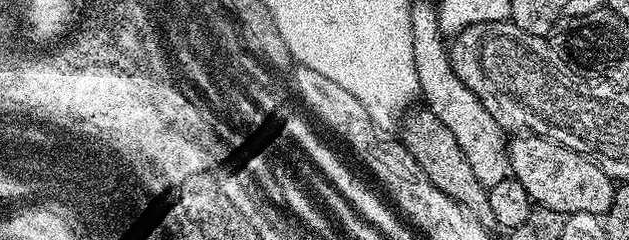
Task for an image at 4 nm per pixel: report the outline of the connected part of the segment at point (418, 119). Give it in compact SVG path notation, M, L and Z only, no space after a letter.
M426 107L413 108L405 116L399 126L398 137L414 155L416 162L426 171L426 175L432 183L441 189L446 195L450 195L457 204L472 210L477 217L484 219L488 217L488 189L478 179L474 179L474 171L470 168L470 162L466 155L462 155L462 147L458 147L458 139L454 139L450 127L438 119Z

